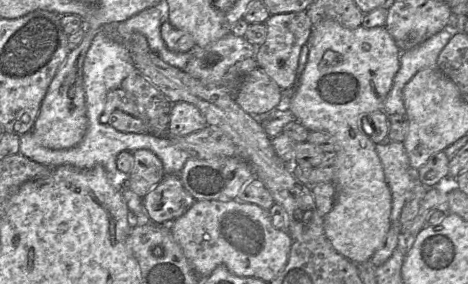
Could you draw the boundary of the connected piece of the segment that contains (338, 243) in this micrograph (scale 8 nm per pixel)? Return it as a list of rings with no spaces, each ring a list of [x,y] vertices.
[[[324,18],[313,25],[308,46],[308,58],[298,88],[295,91],[283,91],[284,105],[292,112],[295,120],[309,131],[323,131],[334,139],[337,172],[333,184],[336,199],[333,208],[324,217],[324,234],[340,254],[355,264],[360,264],[370,260],[375,251],[384,244],[392,225],[391,191],[375,149],[376,144],[364,131],[362,119],[374,111],[383,110],[394,76],[400,68],[399,59],[402,52],[385,26],[359,26],[349,29],[330,18]]]

